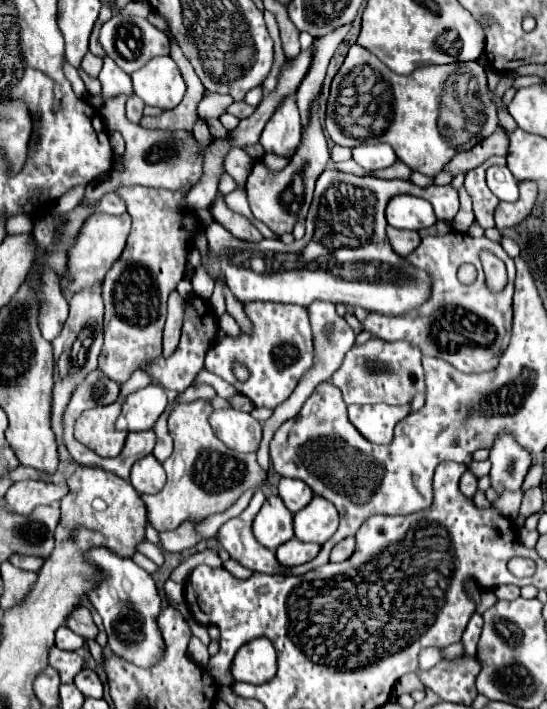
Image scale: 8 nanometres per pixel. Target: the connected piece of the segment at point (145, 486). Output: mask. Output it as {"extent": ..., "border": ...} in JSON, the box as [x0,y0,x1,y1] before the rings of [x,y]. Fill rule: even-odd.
{"extent":[130,455,166,495],"border":[[[148,455],[140,461],[136,461],[136,465],[132,467],[130,483],[140,495],[158,493],[166,483],[166,473],[164,473],[160,461],[154,455]]]}

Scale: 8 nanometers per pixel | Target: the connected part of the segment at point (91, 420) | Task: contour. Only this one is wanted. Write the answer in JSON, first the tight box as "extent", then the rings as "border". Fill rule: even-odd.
{"extent":[74,401,126,457],"border":[[[118,401],[84,411],[74,423],[74,437],[100,457],[116,457],[122,451],[126,439],[126,433],[116,429],[120,411],[122,403]]]}

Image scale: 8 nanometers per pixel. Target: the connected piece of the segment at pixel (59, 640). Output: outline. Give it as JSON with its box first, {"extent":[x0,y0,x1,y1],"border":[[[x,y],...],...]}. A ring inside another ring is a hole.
{"extent":[56,627,84,651],"border":[[[60,627],[58,631],[56,631],[56,647],[60,647],[60,649],[70,649],[70,651],[76,651],[76,649],[80,649],[84,645],[84,639],[80,637],[80,635],[76,635],[74,631],[70,631],[68,627]]]}

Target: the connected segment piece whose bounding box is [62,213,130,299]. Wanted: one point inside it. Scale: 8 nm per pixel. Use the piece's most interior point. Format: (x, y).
(102, 239)

